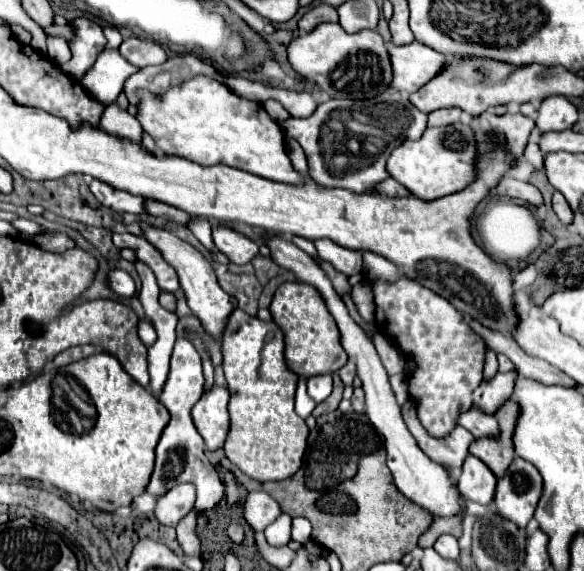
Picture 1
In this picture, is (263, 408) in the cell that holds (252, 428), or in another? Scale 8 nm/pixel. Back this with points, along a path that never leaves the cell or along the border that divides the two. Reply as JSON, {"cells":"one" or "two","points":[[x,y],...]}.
{"cells":"one","points":[[258,418]]}

